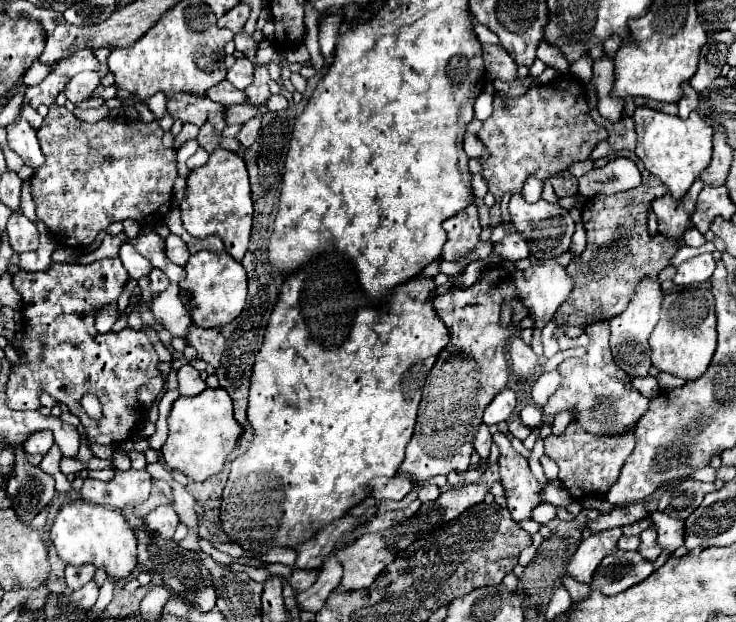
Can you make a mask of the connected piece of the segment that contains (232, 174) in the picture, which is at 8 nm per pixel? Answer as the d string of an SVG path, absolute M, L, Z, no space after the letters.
M216 149L204 167L194 169L186 179L186 195L180 203L184 229L196 239L216 235L224 241L226 253L242 261L252 229L252 199L244 159L238 153Z

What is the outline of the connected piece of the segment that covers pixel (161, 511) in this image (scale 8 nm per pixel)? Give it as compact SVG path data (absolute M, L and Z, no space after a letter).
M158 507L156 511L150 511L146 519L142 519L142 529L146 533L160 535L164 539L172 539L178 523L180 519L172 507Z

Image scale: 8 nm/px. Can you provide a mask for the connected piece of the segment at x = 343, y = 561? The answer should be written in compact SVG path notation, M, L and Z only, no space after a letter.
M366 533L346 549L342 549L336 559L344 569L342 581L334 591L358 591L374 583L376 575L392 563L396 553L392 553L378 533Z

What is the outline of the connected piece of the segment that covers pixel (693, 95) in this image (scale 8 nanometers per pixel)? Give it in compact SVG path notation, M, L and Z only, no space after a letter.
M684 83L682 85L682 89L684 89L684 95L682 95L682 99L678 101L678 107L680 107L680 117L682 119L686 119L688 115L690 115L690 111L694 111L696 107L698 107L698 93L690 87L690 83Z

